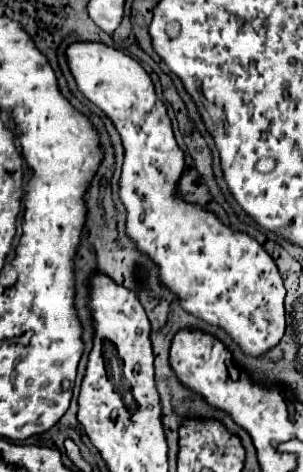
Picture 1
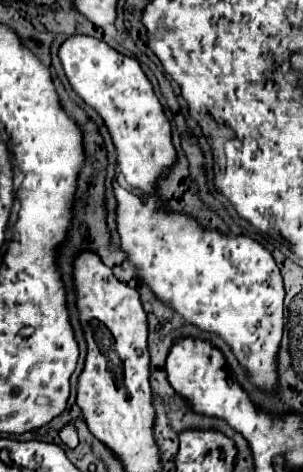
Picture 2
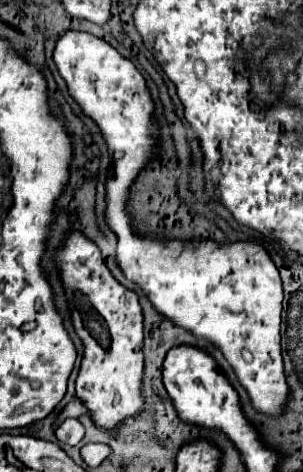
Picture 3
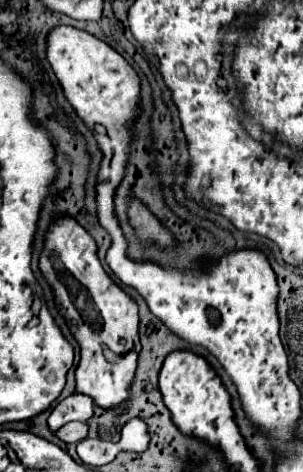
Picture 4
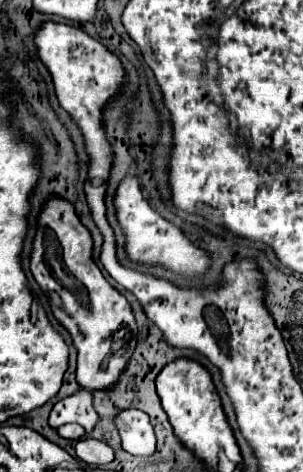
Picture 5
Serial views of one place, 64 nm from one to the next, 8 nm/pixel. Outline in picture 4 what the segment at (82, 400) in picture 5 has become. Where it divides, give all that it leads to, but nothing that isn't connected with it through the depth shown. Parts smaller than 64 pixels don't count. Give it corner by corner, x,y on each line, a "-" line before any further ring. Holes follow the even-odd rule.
74,392
72,396
68,396
68,398
64,398
62,402
56,404
56,408
50,414
50,420
52,420
54,428
60,428
60,426
64,426
66,422
72,422
72,420
88,422
92,416
94,416
92,398
84,396
82,392

